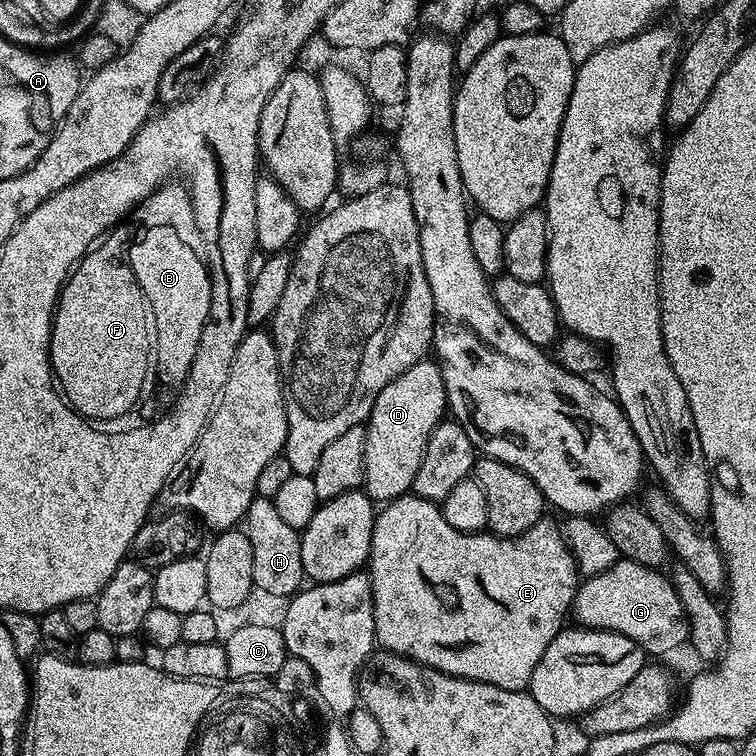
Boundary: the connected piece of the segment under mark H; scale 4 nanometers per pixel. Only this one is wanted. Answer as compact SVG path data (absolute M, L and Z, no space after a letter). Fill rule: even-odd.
M256 496L248 507L242 521L242 531L250 538L254 546L254 588L257 593L265 592L268 596L291 598L300 591L305 583L302 566L302 546L300 532L286 523L278 515L274 502L266 496Z

